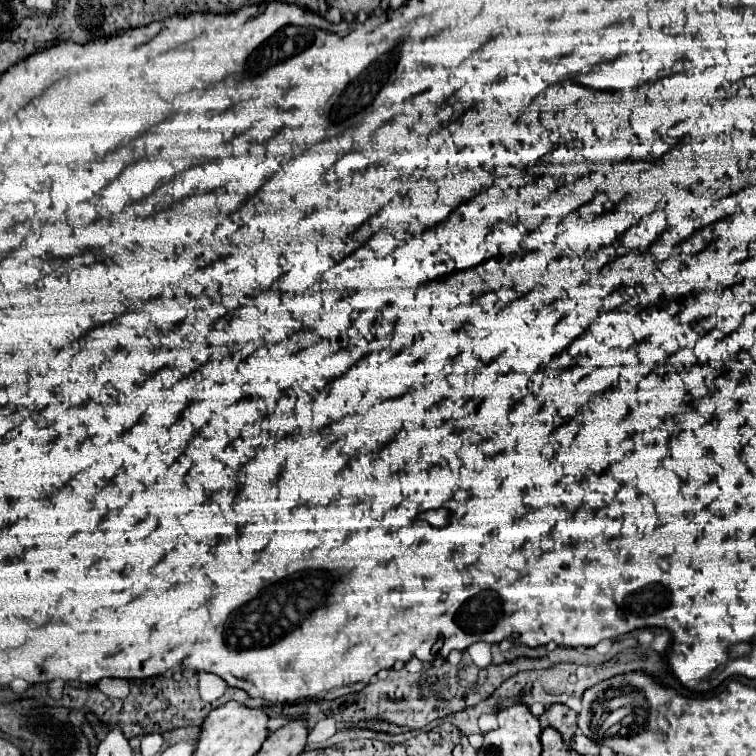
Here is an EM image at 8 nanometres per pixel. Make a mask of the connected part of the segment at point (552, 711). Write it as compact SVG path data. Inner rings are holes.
M552 704L546 708L546 712L540 716L540 720L548 720L552 728L556 728L564 740L570 740L578 726L576 726L576 712L570 710L564 704Z

